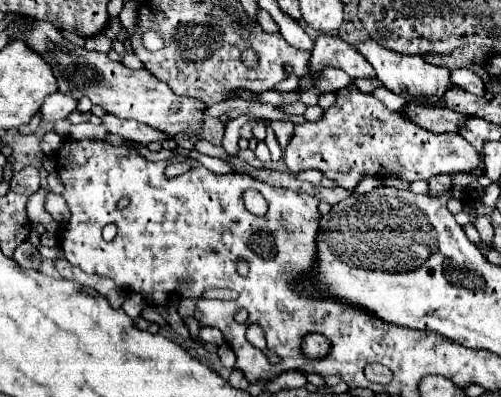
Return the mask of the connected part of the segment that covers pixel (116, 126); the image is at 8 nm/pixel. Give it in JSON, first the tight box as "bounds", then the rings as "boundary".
{"bounds":[103,113,165,145],"boundary":[[[109,113],[103,115],[103,125],[107,127],[109,133],[131,139],[131,141],[139,141],[143,145],[165,139],[163,133],[159,133],[157,129],[149,129],[149,125],[141,125],[139,121],[121,121],[119,117],[113,117]]]}

